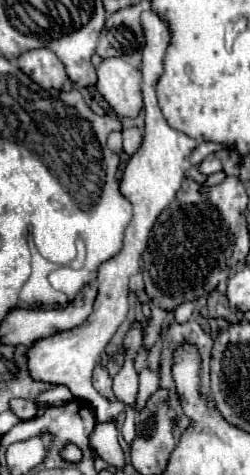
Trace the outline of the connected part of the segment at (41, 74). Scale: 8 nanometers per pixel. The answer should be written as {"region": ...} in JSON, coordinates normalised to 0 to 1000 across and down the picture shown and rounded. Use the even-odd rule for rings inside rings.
{"region":[[[124,103],[68,124],[68,137],[172,187],[244,187],[268,166],[252,133],[196,103]]]}

